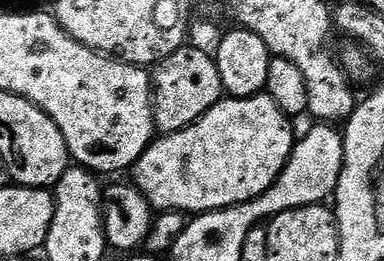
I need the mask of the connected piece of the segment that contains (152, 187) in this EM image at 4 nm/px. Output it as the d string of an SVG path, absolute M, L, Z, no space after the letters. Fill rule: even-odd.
M266 94L247 96L241 100L235 98L219 100L201 120L195 120L193 124L186 126L181 132L169 132L161 135L159 138L153 139L152 143L149 144L148 148L142 154L142 158L138 158L138 162L131 167L131 183L136 185L136 189L146 197L153 209L159 210L161 213L181 212L183 214L199 214L201 212L217 212L223 208L232 208L236 204L245 204L254 198L258 198L266 190L270 190L270 186L275 184L276 179L282 174L282 170L292 153L292 147L296 145L298 139L297 133L292 133L292 124L293 121L285 116L284 111Z

